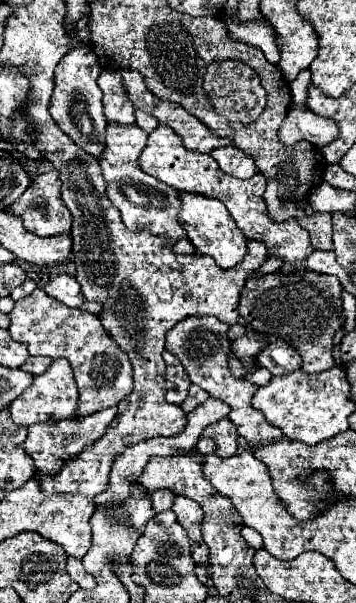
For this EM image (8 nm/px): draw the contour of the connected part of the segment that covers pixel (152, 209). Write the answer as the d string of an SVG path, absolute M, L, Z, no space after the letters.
M110 125L106 129L106 145L100 155L100 167L106 179L106 195L114 207L120 209L122 221L130 231L150 231L152 235L166 235L172 241L188 239L186 229L178 223L182 199L178 191L156 177L146 175L138 167L138 155L146 145L148 133L138 125Z

